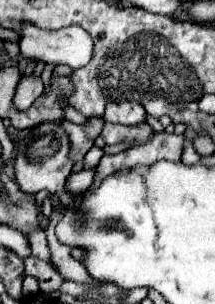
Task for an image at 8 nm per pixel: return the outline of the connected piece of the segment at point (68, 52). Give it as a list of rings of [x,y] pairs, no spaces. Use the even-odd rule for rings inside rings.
[[[23,22],[17,34],[21,54],[33,62],[81,68],[91,60],[93,54],[91,36],[79,26],[47,32],[29,22]]]

